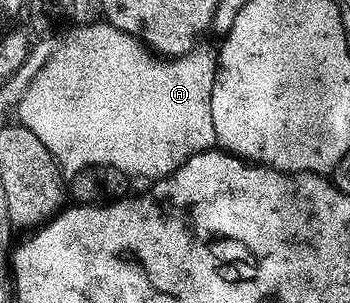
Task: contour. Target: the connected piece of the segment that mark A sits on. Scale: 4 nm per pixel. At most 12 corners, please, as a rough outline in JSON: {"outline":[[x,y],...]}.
{"outline":[[105,21],[17,121],[67,175],[145,180],[216,146],[213,49],[146,62]]}

